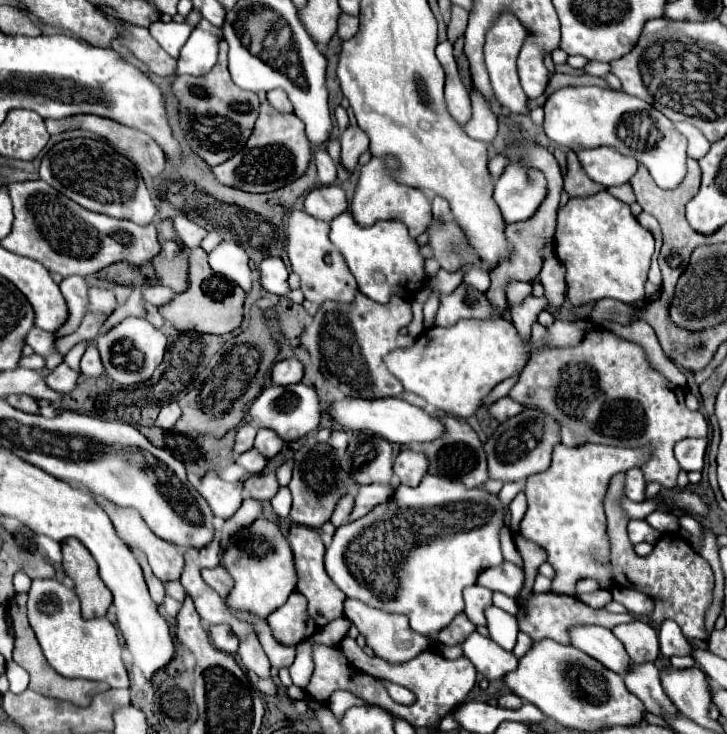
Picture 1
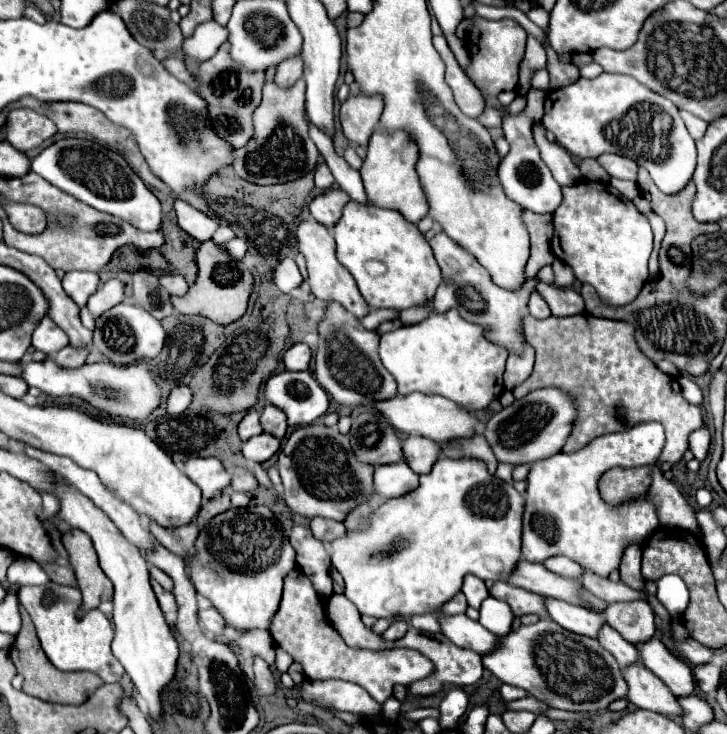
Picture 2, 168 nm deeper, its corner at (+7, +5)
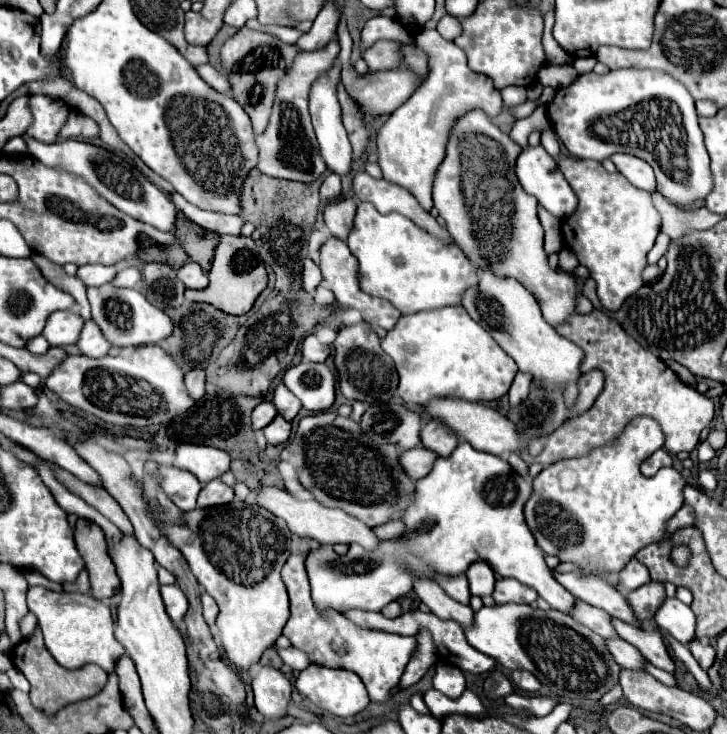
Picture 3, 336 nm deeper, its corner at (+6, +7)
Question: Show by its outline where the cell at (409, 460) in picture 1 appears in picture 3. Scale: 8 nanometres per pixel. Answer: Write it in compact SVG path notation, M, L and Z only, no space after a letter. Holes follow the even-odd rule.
M431 420L423 430L421 430L421 444L429 450L435 450L439 456L449 456L451 450L455 450L459 438L449 430L443 422Z

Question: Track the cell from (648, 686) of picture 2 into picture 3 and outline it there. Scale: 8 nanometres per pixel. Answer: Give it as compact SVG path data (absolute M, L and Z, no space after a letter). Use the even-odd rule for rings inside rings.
M609 638L605 640L607 644L607 650L613 654L615 662L621 666L621 668L631 668L631 670L643 670L643 662L645 658L637 652L635 646L631 646L629 642L625 642L623 638Z

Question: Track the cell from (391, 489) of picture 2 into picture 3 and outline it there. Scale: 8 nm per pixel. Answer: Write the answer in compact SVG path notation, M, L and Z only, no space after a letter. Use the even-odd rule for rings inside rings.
M417 446L413 450L405 450L401 454L401 466L405 468L405 472L413 478L419 480L425 474L429 474L429 470L433 468L433 462L439 458L439 454L433 454L431 450L425 450L423 446Z

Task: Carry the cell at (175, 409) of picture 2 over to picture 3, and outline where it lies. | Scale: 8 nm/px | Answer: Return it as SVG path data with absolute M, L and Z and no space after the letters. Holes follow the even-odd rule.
M201 366L189 370L185 374L185 386L195 400L203 398L203 394L205 394L205 370Z

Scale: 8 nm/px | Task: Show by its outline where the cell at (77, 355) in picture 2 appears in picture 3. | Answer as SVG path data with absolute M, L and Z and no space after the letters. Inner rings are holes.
M93 320L85 322L77 346L79 346L79 350L81 350L85 356L89 356L89 358L101 358L101 356L105 356L105 354L109 352L109 348L111 348L109 340L101 334L101 328L99 328Z

